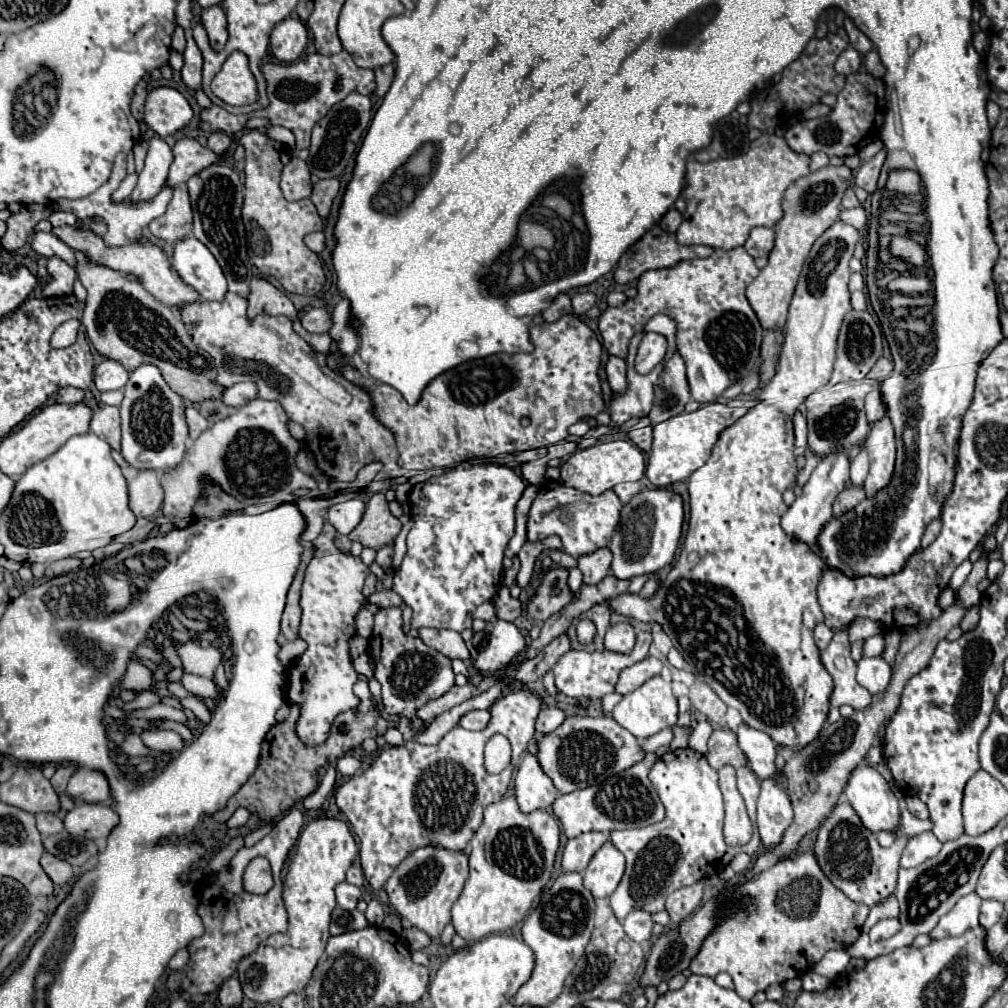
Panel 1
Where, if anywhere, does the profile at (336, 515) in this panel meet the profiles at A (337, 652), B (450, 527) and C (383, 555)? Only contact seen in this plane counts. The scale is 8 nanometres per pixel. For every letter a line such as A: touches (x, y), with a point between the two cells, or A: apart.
A: touches (332, 525)
B: apart
C: apart

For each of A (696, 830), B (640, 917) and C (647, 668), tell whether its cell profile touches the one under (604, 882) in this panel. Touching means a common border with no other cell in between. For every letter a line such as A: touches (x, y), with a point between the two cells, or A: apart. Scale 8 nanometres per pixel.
A: touches (624, 868)
B: apart
C: apart

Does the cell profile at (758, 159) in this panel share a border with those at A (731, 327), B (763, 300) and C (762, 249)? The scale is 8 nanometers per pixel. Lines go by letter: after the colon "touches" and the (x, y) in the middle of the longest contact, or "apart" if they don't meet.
A: touches (728, 249)
B: touches (783, 195)
C: touches (752, 228)

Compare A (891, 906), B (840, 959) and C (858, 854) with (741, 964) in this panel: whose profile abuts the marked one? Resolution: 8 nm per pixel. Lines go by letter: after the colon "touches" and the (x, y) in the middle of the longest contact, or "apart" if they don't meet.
A: touches (865, 919)
B: touches (825, 953)
C: touches (835, 885)

